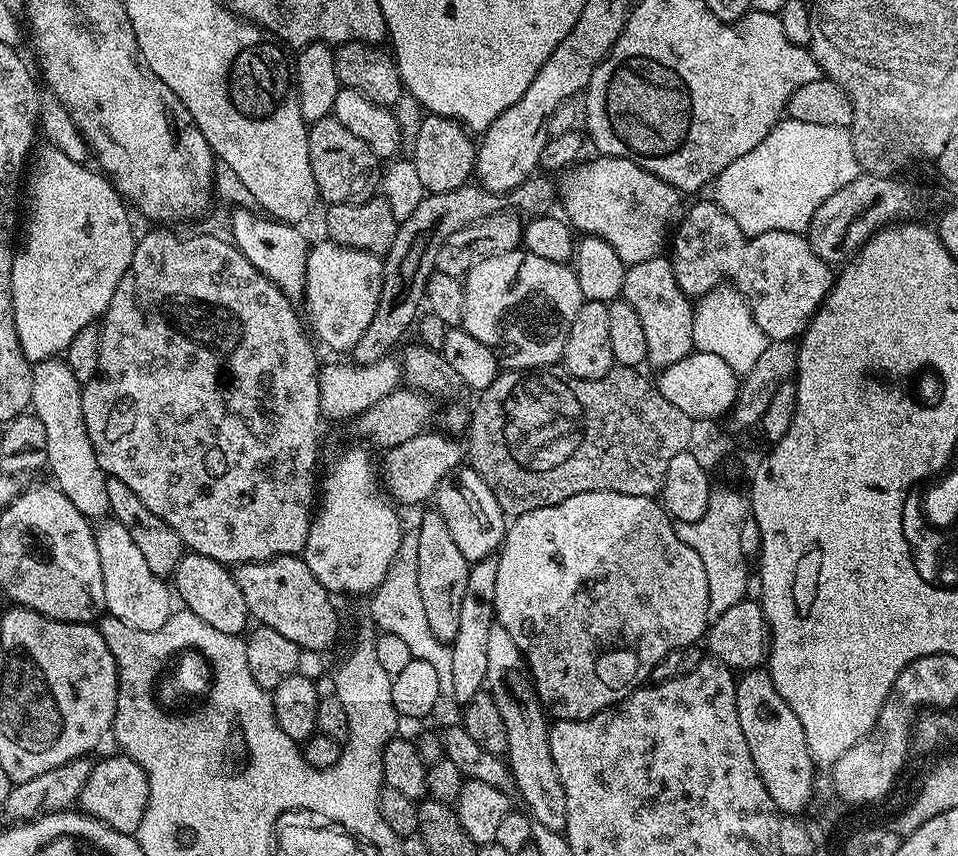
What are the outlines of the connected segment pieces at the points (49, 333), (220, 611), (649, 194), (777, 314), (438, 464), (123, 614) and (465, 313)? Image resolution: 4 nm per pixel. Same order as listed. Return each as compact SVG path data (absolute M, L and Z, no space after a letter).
M55 146L47 147L35 149L26 172L28 217L22 220L24 252L17 251L12 257L14 322L22 354L29 362L59 357L68 351L82 326L97 323L103 317L110 298L114 298L114 286L126 274L126 266L130 266L138 239L137 233L132 233L129 209L108 177L96 170L91 172L88 164L70 162Z
M188 552L178 562L174 573L175 580L174 592L179 603L194 614L198 614L202 622L214 626L214 630L222 630L222 634L239 636L249 627L250 617L246 598L242 598L242 590L238 590L235 575L214 558L206 558L197 552Z
M597 155L595 159L585 159L559 177L558 200L561 205L564 203L563 215L569 225L577 233L610 242L626 266L661 255L660 247L663 244L665 247L681 215L682 194L662 182L662 178L650 174L650 170L642 170L642 166L626 158Z
M708 200L698 201L689 212L687 209L679 217L671 233L670 259L674 278L678 278L678 286L682 286L682 290L689 298L699 298L712 288L731 282L747 300L754 322L762 326L769 341L795 341L803 336L804 331L808 329L808 323L814 318L816 311L824 305L828 291L832 289L833 269L825 260L818 258L818 254L814 254L807 235L786 230L770 230L760 232L757 236L750 236L740 229L738 222L734 222L730 214L722 211L719 204Z
M422 431L414 438L410 438L410 442L402 442L383 453L382 484L397 505L420 504L427 496L429 499L435 493L438 482L442 482L442 478L446 478L448 473L455 472L461 467L465 459L465 449L461 441L460 444L456 441L459 439L443 431L440 431L441 433L432 431Z
M105 518L95 525L98 558L102 562L102 590L106 590L104 607L107 615L134 626L134 630L158 630L174 611L174 596L166 585L165 577L150 570L142 550L130 538L130 530L122 522Z
M523 247L506 254L494 254L478 263L462 278L464 301L460 324L474 334L478 342L486 342L496 352L496 358L508 370L544 370L561 359L566 346L570 322L584 305L585 298L578 286L575 267L558 262L546 262L538 254L530 254Z

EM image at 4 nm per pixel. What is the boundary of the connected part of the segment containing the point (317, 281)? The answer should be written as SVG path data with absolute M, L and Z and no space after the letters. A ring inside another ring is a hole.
M327 238L321 240L321 244L313 243L308 250L302 304L308 307L309 321L307 320L307 323L310 328L310 323L312 323L311 331L314 333L315 339L319 343L321 340L326 347L333 348L336 352L347 353L356 345L358 338L362 338L362 334L366 334L366 326L370 326L370 322L374 318L374 310L378 310L384 266L377 253L347 248Z

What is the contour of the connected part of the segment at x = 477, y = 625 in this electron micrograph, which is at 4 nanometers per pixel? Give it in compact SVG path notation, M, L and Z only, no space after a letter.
M491 556L475 561L468 569L465 593L462 596L461 619L458 621L458 634L450 642L451 662L453 663L453 701L466 705L483 691L486 684L487 639L495 624L493 610L495 583L497 582L497 560Z

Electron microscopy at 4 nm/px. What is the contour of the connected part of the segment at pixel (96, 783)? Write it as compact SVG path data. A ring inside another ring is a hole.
M115 754L105 760L96 760L90 770L90 778L86 778L86 786L82 786L78 799L79 811L87 816L106 822L114 830L131 836L136 833L142 822L142 814L146 814L146 802L150 798L150 784L146 778L146 770L138 766L128 756Z

